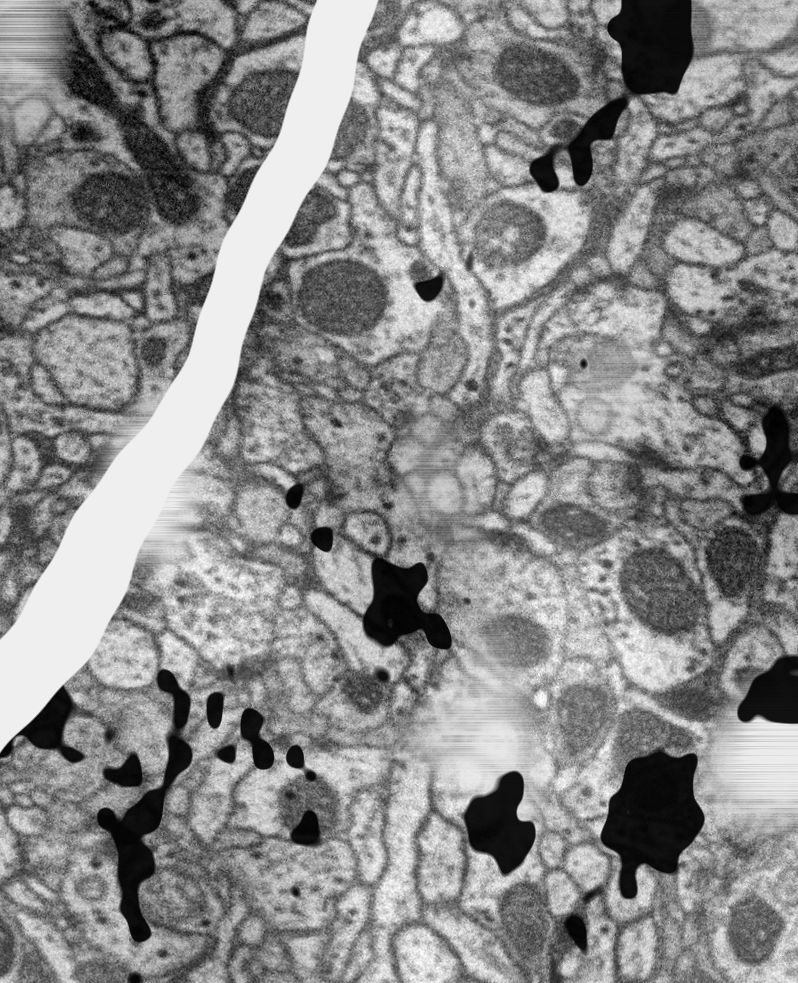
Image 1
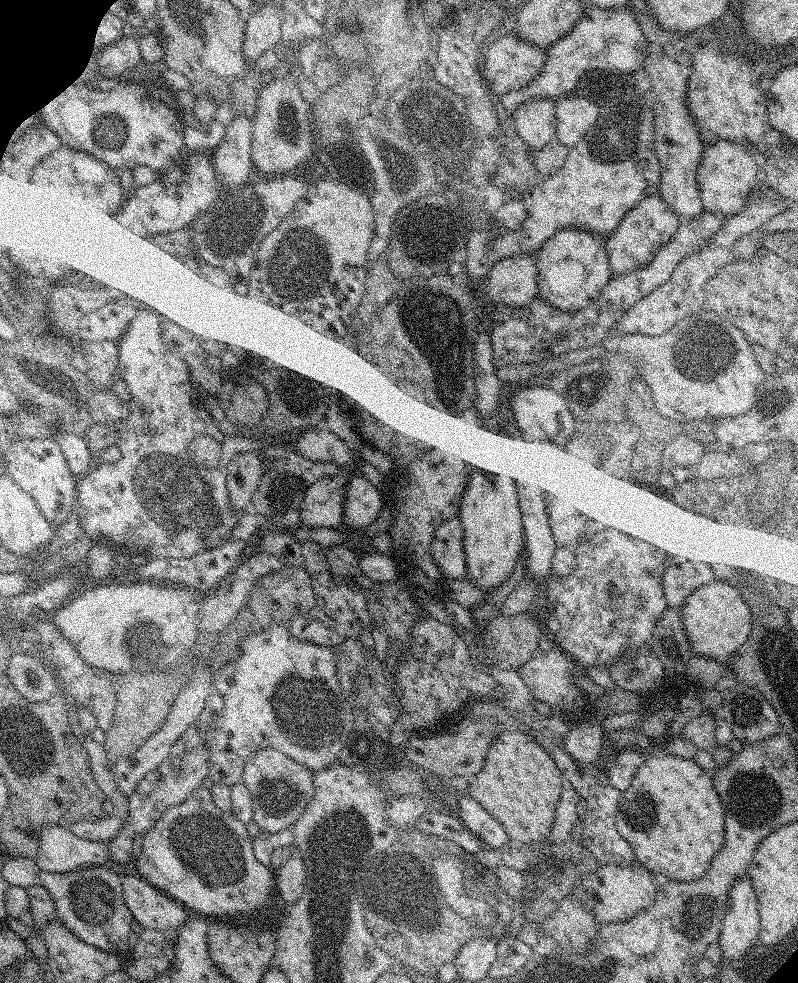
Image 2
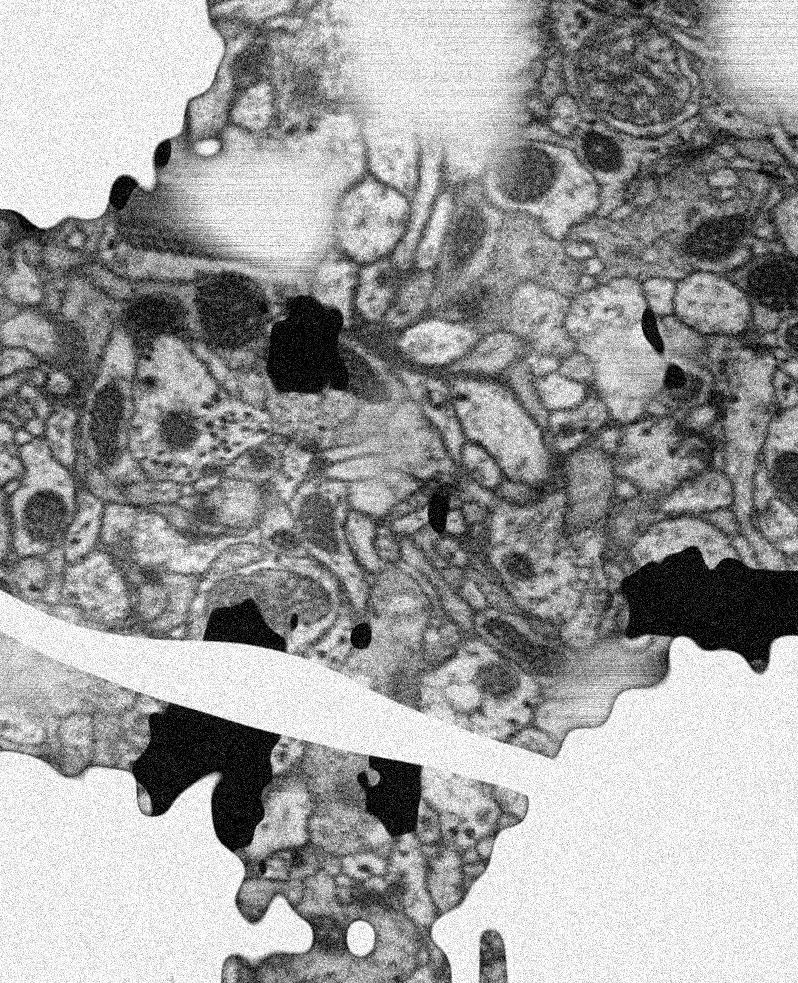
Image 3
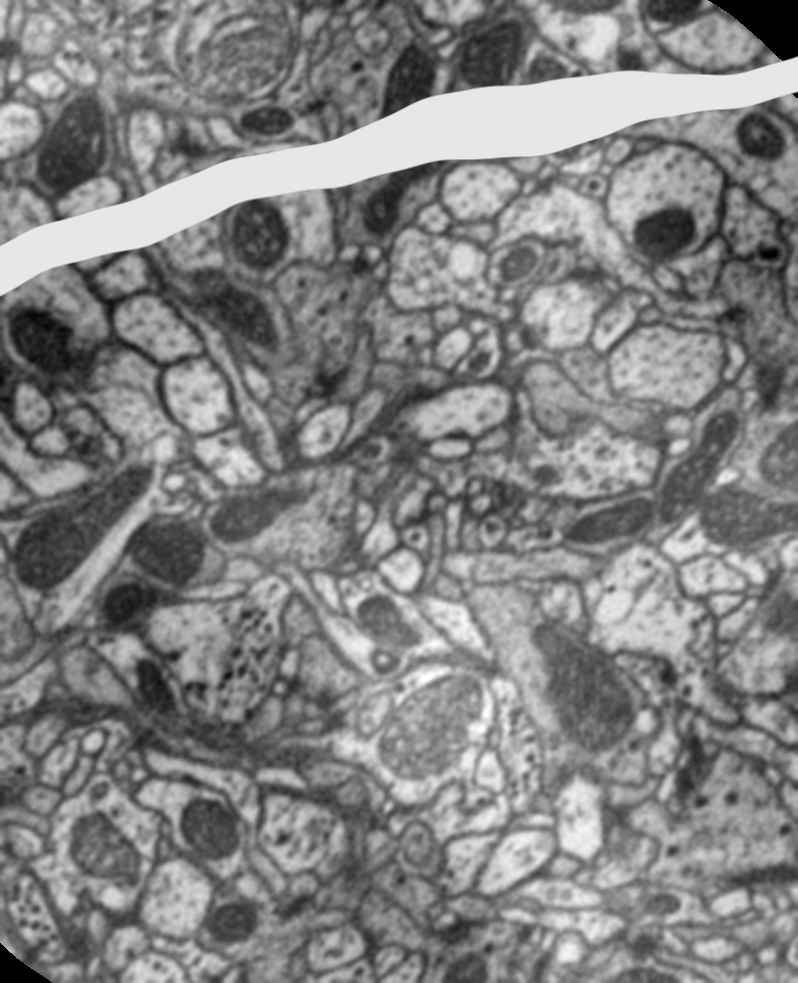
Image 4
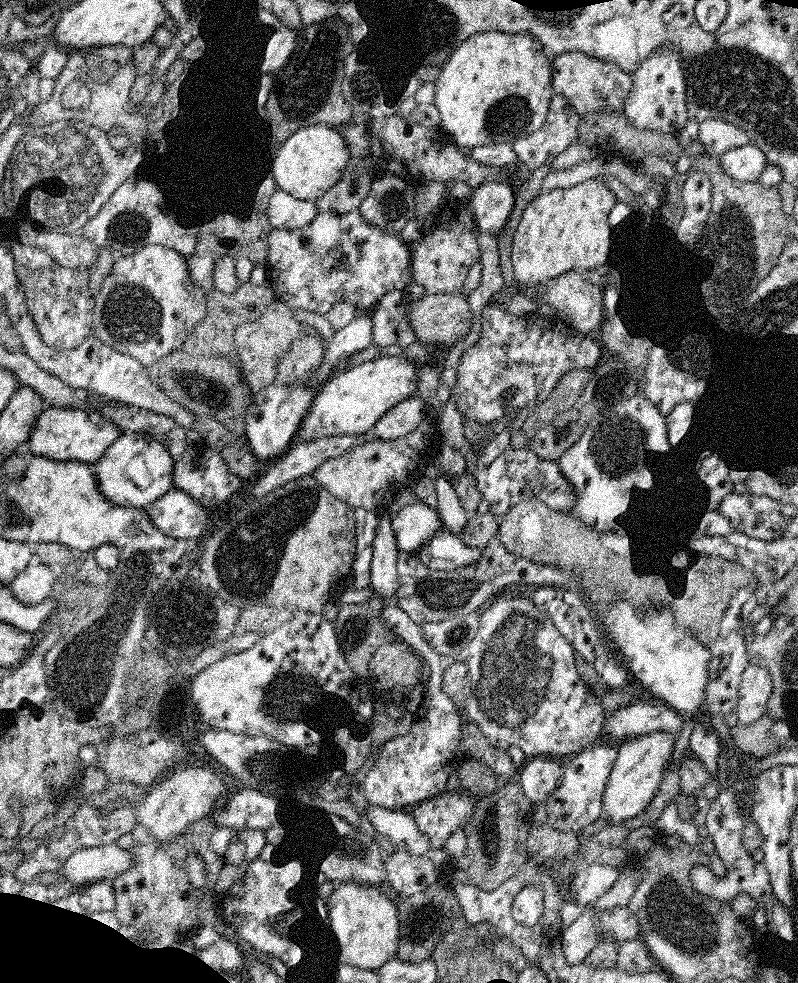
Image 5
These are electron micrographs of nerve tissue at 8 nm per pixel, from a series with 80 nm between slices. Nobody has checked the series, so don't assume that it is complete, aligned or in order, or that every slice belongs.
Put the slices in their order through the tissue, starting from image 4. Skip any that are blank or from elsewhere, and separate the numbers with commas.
4, 3, 5, 2, 1

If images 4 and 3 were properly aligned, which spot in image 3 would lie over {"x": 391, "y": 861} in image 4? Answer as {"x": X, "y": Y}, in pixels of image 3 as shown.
{"x": 119, "y": 718}

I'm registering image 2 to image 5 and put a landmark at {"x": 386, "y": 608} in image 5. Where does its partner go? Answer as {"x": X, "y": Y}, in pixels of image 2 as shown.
{"x": 302, "y": 434}

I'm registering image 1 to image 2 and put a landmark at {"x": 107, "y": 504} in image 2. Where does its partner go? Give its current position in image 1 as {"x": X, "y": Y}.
{"x": 630, "y": 307}

